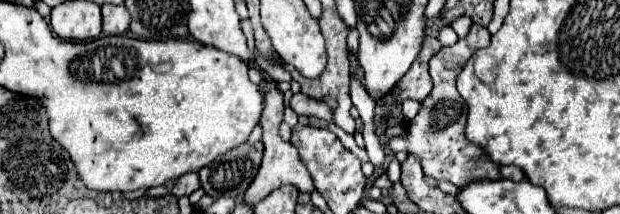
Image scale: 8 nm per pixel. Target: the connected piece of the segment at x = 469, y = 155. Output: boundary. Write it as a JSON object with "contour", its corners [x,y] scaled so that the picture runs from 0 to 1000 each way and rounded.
{"contour":[[[769,112],[760,121],[760,150],[753,178],[744,178],[737,206],[715,224],[698,280],[692,290],[692,336],[698,364],[698,421],[695,439],[679,477],[676,533],[660,561],[656,626],[650,645],[631,645],[627,682],[634,710],[656,710],[673,720],[679,738],[682,804],[702,841],[724,841],[734,869],[747,869],[750,850],[789,832],[802,841],[808,832],[808,776],[798,766],[776,682],[760,673],[750,645],[750,579],[753,579],[753,486],[737,430],[737,355],[744,346],[750,290],[776,224],[782,224],[792,187],[792,159],[785,131],[776,131]]]}

